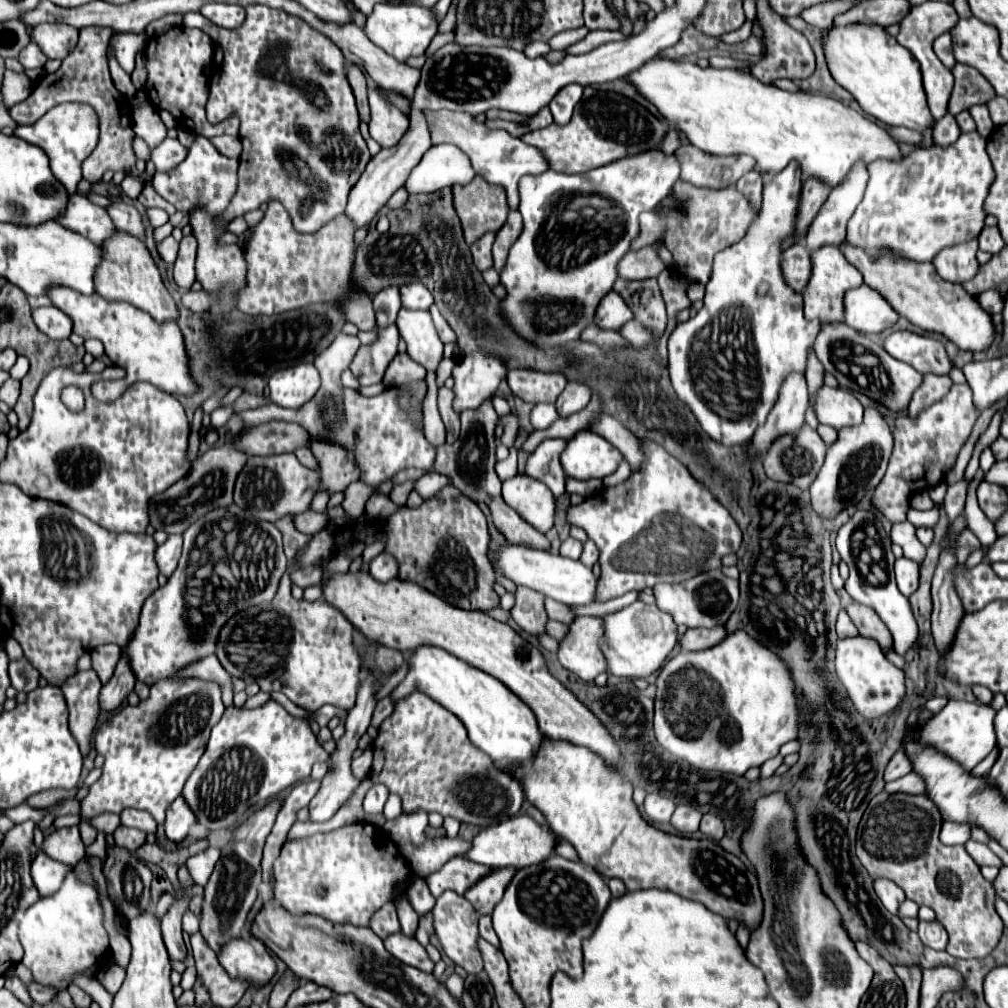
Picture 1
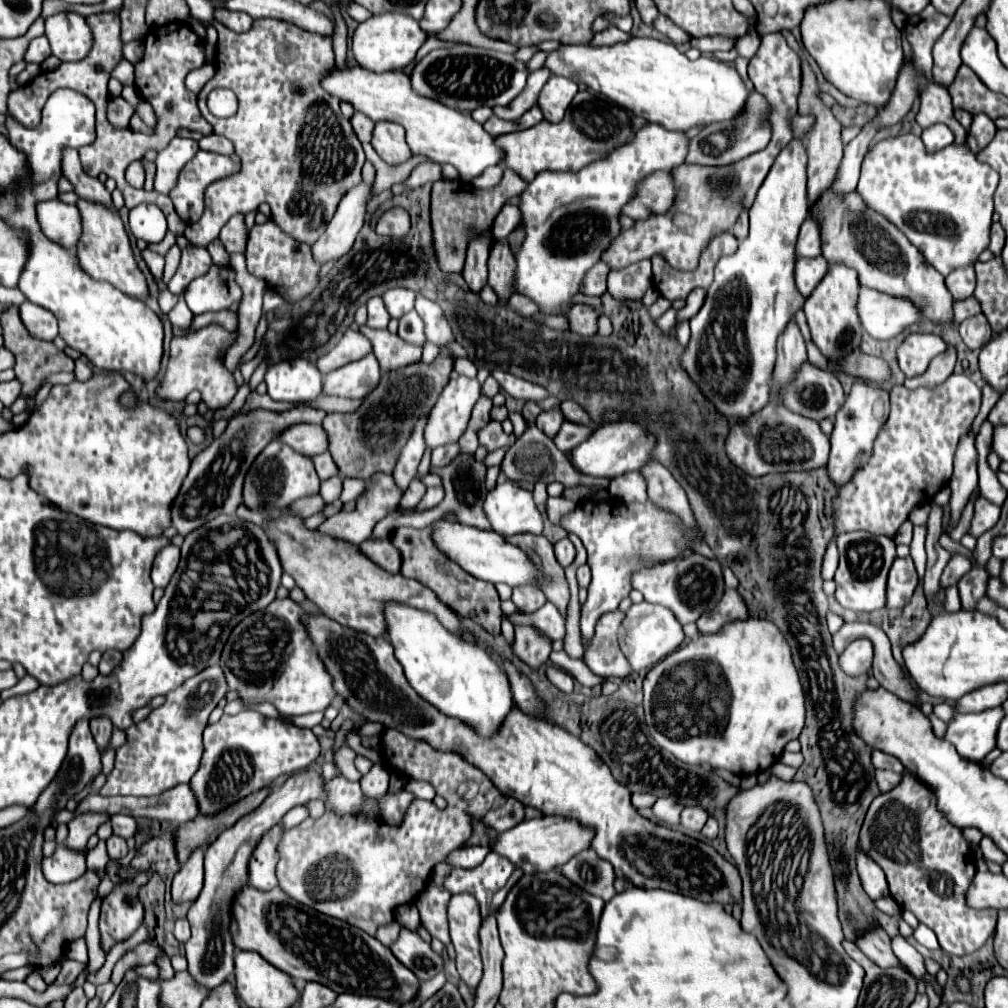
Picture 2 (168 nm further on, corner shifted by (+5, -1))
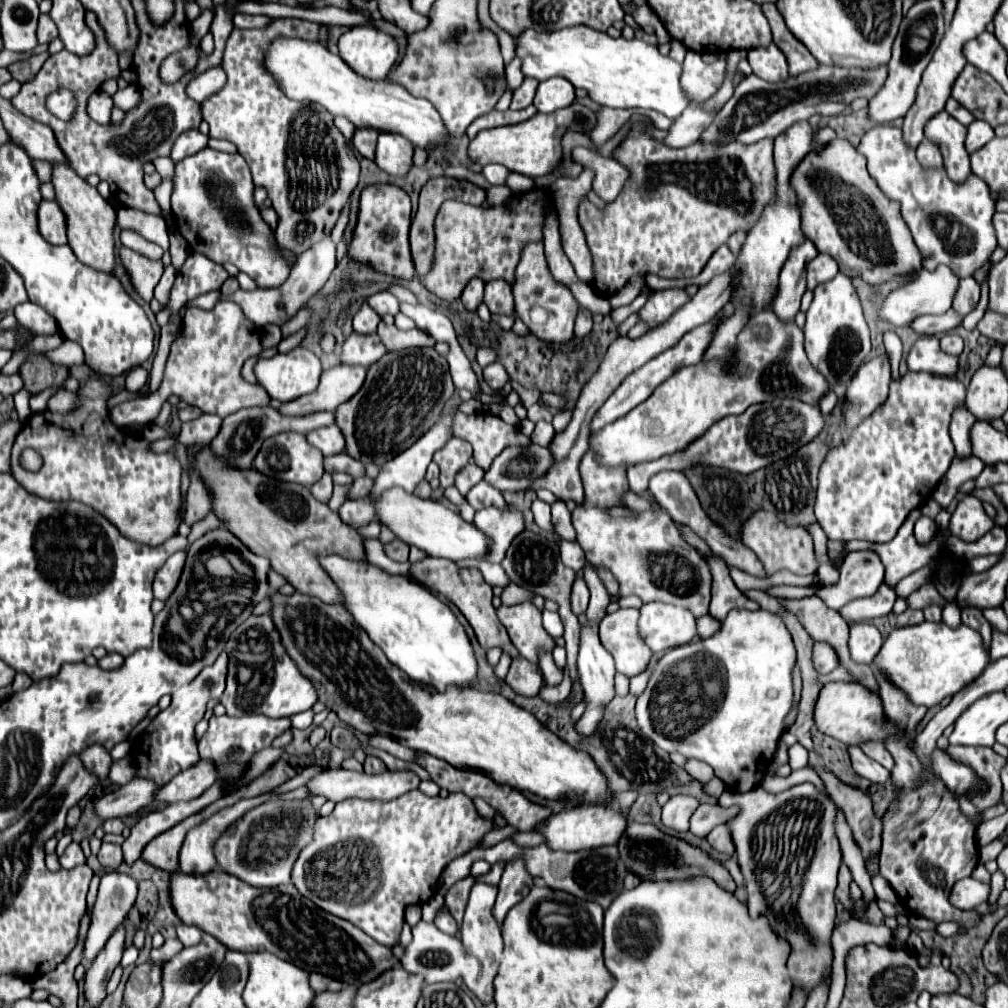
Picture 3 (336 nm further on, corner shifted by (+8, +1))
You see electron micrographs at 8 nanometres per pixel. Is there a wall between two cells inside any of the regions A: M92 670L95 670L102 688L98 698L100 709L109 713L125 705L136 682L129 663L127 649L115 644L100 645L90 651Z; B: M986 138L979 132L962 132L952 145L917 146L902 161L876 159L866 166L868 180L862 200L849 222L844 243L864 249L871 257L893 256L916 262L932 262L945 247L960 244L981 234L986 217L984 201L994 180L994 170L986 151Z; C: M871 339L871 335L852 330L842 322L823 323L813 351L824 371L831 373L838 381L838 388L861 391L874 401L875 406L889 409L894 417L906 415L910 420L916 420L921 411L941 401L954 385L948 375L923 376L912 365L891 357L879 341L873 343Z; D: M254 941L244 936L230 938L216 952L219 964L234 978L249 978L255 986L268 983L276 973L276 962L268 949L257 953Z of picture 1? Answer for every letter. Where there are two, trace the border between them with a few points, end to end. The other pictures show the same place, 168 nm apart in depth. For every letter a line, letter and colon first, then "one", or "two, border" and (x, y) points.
A: two, border (122, 648), (111, 676), (102, 685)
B: one
C: two, border (924, 376), (921, 383), (912, 393), (905, 414)
D: one

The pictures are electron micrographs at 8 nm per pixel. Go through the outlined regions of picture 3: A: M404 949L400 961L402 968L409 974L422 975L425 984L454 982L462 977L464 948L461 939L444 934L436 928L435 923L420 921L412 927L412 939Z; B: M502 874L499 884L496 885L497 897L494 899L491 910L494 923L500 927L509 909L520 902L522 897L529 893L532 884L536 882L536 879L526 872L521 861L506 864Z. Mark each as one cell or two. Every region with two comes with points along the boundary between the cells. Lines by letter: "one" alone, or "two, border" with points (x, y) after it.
A: one
B: one

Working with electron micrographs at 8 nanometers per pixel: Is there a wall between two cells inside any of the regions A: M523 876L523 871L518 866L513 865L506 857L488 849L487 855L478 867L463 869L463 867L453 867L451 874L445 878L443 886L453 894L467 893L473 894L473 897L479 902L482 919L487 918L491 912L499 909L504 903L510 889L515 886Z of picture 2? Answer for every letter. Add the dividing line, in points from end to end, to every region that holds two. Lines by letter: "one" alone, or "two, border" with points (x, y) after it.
A: one

